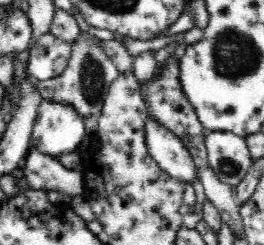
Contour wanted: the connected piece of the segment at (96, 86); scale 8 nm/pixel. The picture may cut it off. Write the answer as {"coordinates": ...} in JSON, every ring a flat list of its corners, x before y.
{"coordinates":[[80,29,78,37,70,41,70,59,62,73,44,81,36,81,36,90,43,99,66,102,74,106,82,118,100,116,103,102,108,96,110,84,121,74,103,50,102,41]]}

